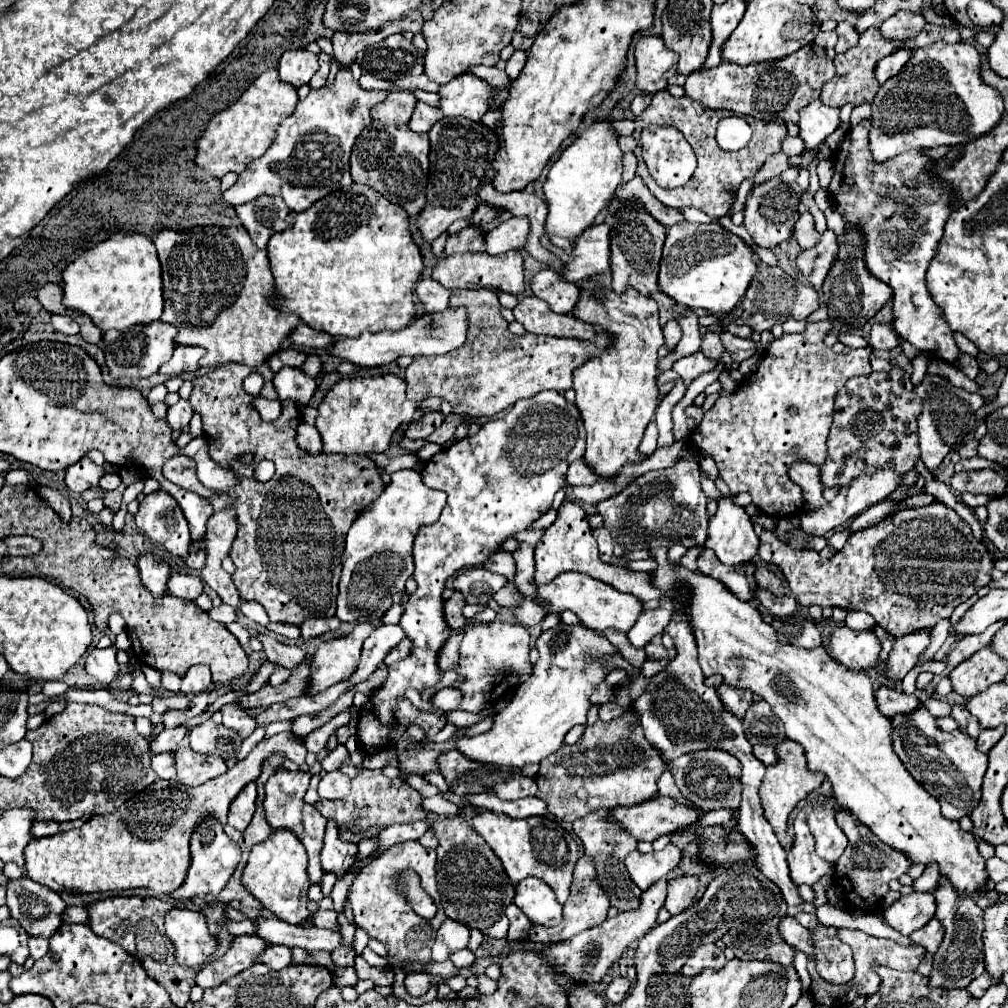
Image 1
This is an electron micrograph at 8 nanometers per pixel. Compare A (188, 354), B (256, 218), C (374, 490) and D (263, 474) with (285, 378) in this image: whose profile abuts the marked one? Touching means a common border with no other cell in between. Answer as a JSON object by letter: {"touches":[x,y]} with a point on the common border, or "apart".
{"A":"apart","B":"apart","C":{"touches":[291,400]},"D":"apart"}

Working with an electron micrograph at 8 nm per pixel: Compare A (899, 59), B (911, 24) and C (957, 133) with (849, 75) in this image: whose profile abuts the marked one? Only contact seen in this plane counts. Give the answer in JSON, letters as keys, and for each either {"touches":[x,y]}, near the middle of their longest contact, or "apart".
{"A":{"touches":[878,62]},"B":{"touches":[886,39]},"C":{"touches":[875,94]}}

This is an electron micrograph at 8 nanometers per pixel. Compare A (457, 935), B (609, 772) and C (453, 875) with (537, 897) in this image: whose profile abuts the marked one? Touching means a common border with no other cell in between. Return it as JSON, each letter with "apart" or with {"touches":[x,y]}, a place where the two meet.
{"A":"apart","B":"apart","C":{"touches":[515,892]}}

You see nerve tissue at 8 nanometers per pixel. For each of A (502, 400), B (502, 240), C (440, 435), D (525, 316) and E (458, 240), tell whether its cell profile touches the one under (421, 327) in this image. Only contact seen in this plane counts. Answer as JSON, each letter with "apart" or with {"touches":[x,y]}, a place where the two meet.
{"A":{"touches":[465,334]},"B":"apart","C":"apart","D":"apart","E":"apart"}

